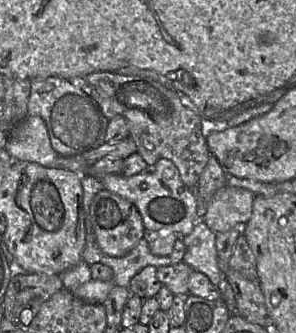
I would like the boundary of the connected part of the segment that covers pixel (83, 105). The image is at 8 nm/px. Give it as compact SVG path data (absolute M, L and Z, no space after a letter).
M58 77L30 80L27 115L43 119L51 146L61 156L80 155L105 144L109 120L103 115L97 103L78 87L75 80Z

